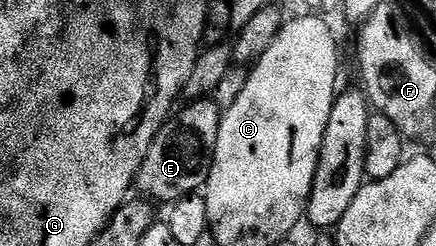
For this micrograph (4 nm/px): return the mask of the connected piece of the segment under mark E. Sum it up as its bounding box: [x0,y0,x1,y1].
[136,97,223,205]

